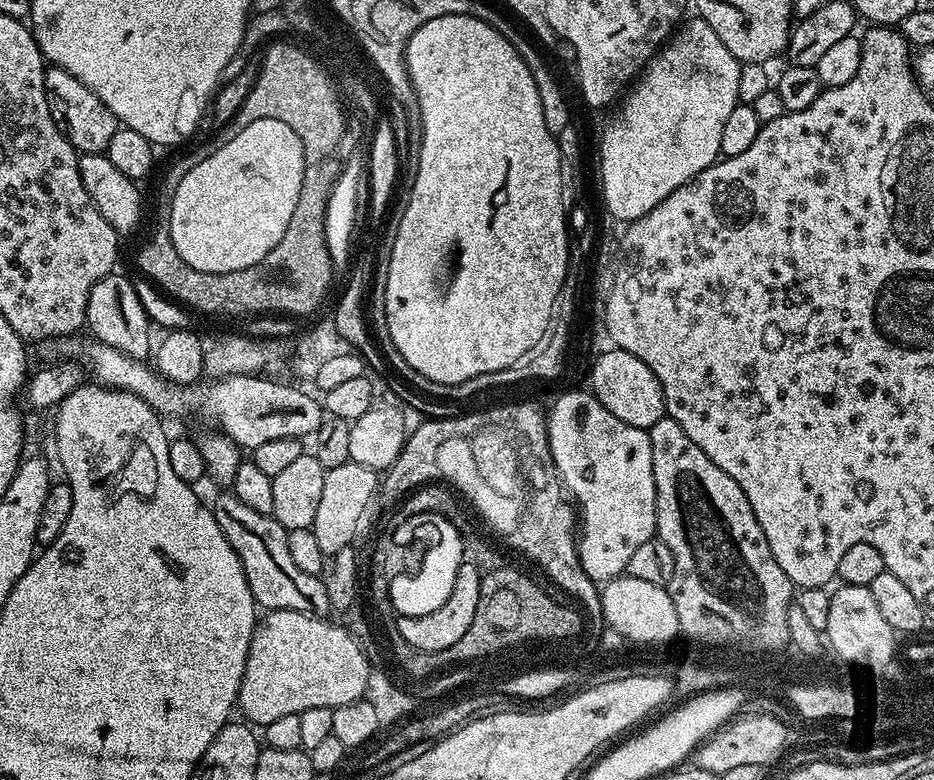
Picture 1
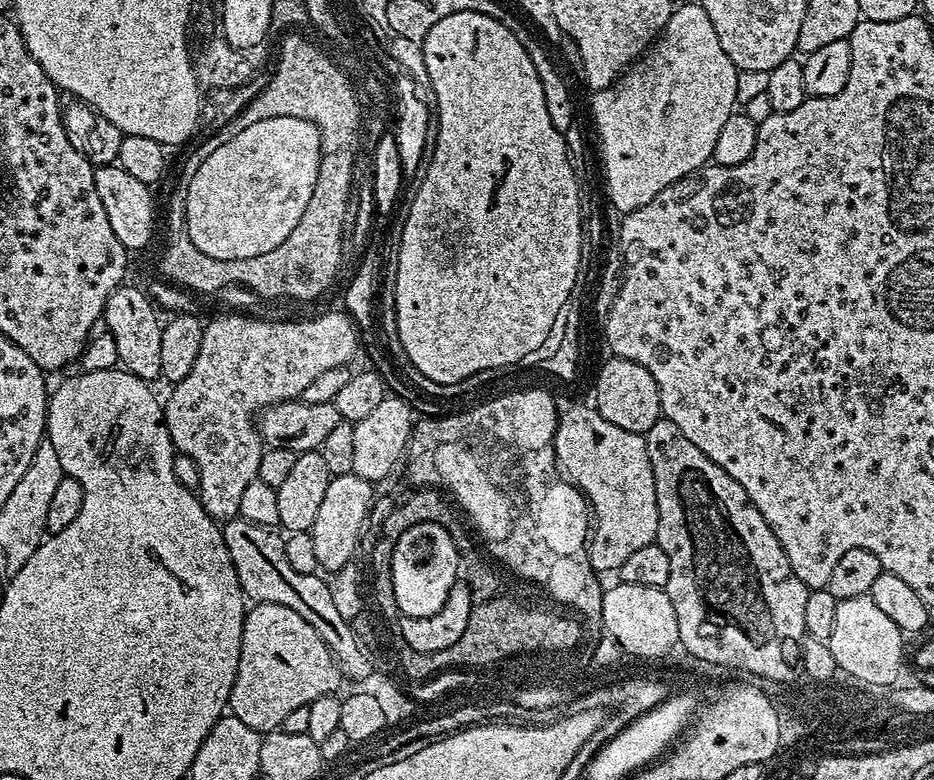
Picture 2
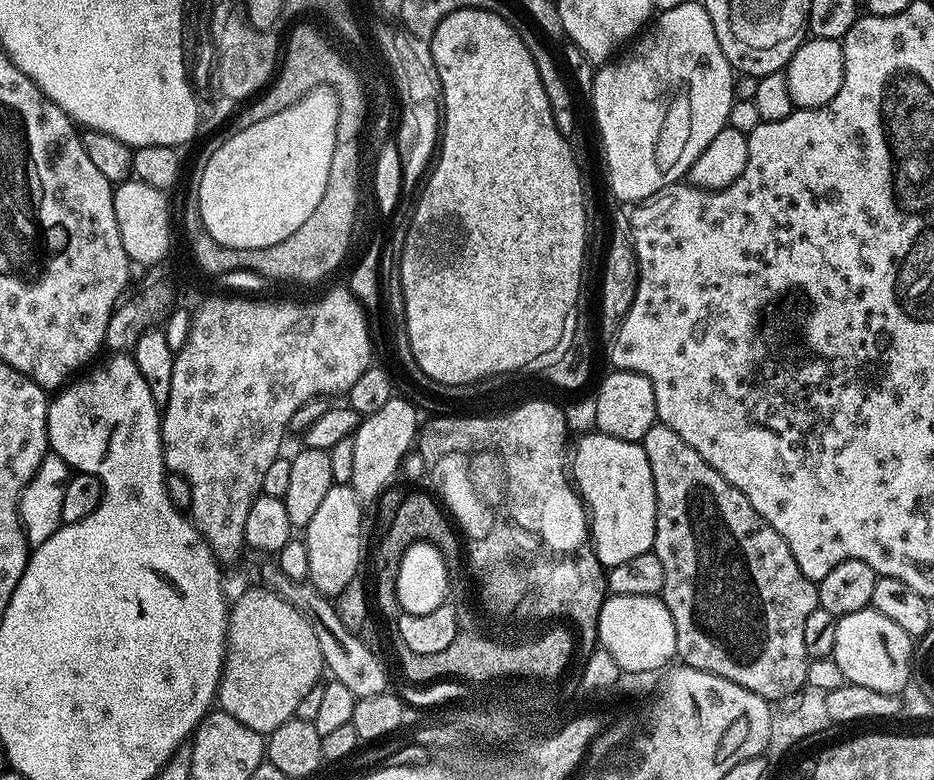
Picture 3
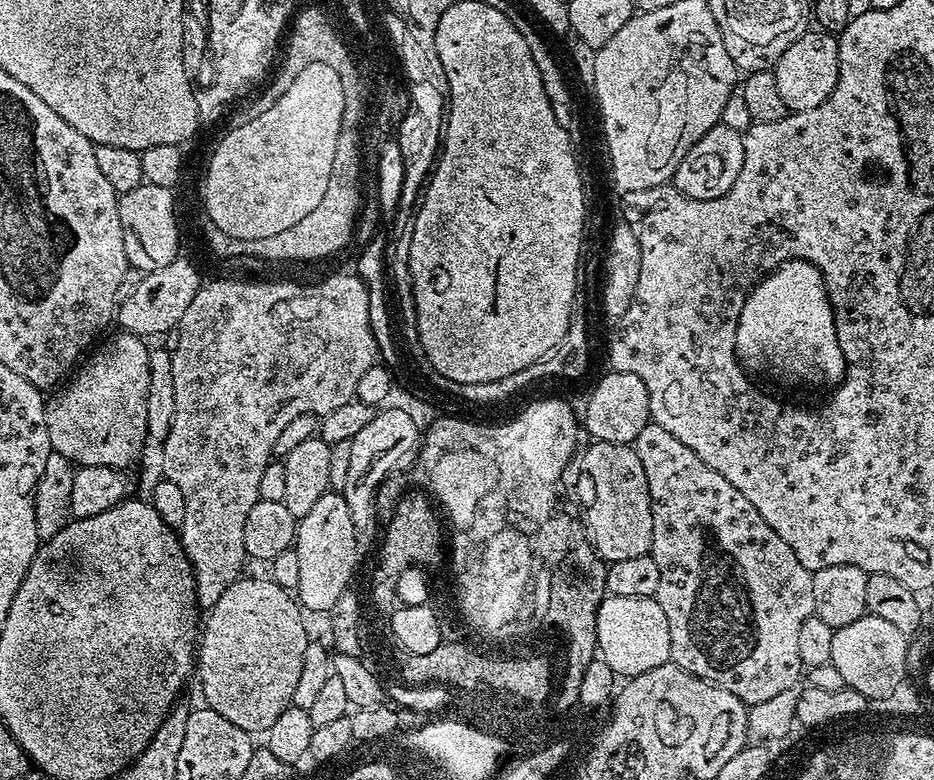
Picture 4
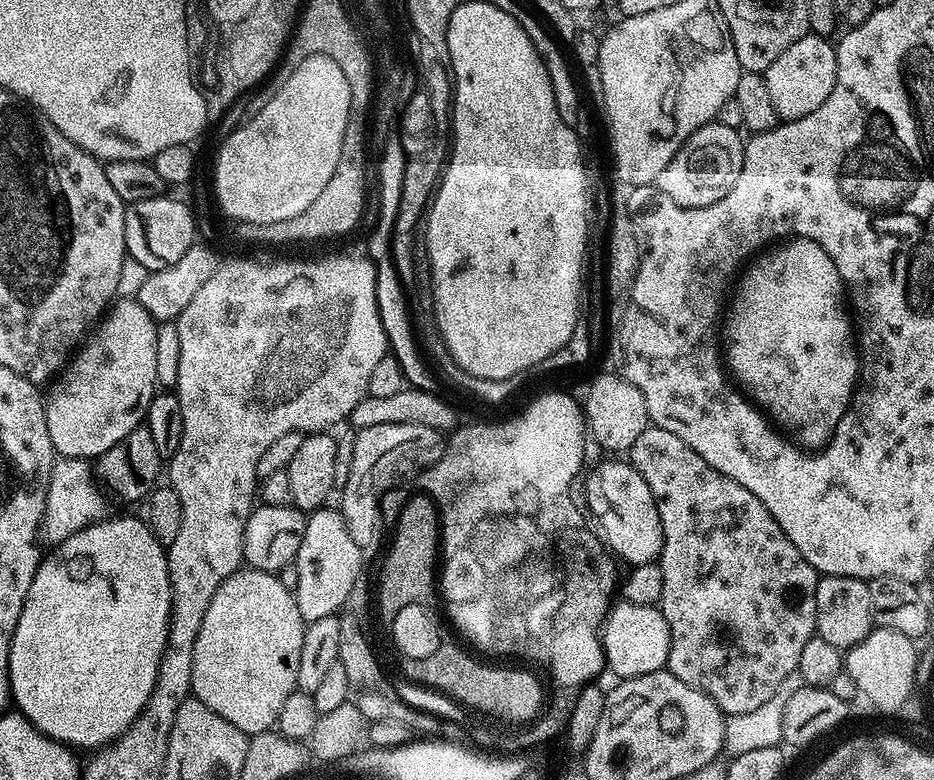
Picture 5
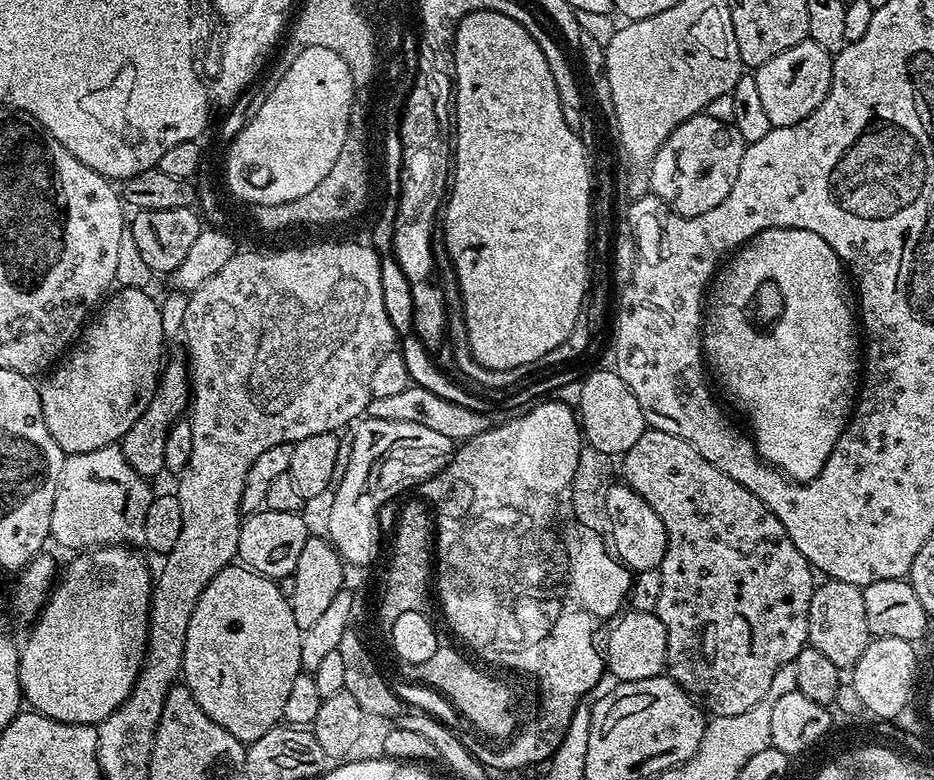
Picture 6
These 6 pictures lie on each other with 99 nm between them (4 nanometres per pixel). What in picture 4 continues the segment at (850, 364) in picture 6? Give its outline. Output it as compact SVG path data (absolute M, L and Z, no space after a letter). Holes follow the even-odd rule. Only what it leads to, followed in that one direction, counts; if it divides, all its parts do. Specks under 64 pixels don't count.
M787 260L767 273L751 291L745 295L740 317L736 320L736 354L741 365L749 373L769 372L780 380L793 380L796 384L839 384L844 378L846 365L838 342L836 316L832 312L828 288L815 264Z

